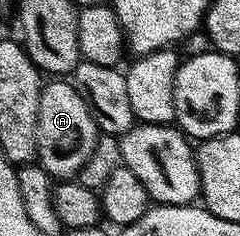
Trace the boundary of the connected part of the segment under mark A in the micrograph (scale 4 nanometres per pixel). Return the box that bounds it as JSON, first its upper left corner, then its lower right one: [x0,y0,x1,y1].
[36,80,98,180]

